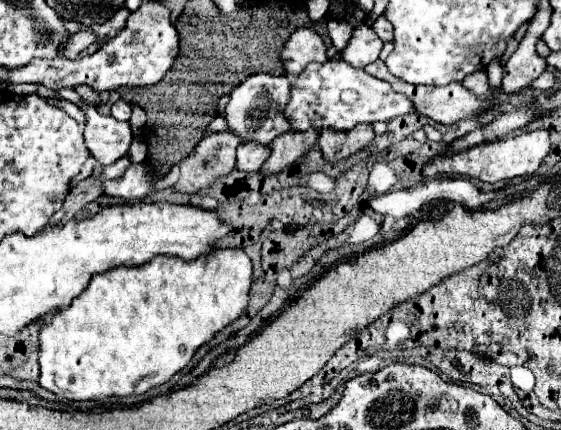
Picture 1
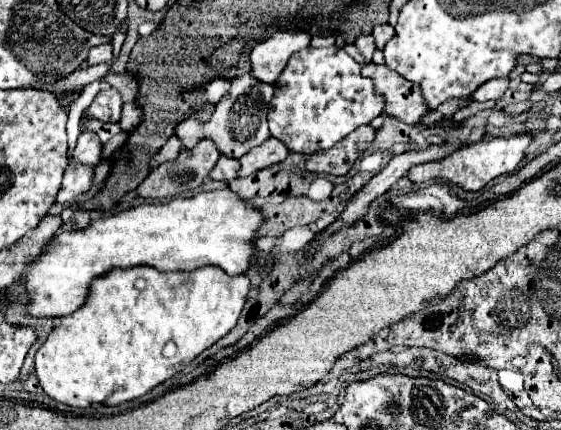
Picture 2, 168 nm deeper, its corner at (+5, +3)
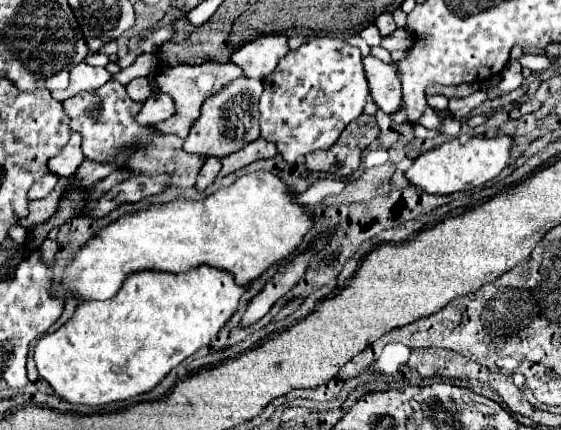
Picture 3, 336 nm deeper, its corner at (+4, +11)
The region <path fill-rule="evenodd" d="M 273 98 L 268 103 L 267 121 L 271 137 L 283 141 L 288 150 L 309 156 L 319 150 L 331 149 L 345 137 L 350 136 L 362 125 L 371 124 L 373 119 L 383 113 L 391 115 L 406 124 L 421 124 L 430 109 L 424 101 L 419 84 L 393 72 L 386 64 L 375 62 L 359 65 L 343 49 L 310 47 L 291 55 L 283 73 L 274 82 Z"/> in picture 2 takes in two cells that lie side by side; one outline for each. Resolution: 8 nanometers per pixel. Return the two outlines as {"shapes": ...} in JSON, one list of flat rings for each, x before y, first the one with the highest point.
{"shapes":[[[310,47,291,55,283,73,274,82,273,98,268,103,267,121,271,137,283,141,288,150,309,156,319,150,331,149,362,125,384,113,385,100,375,90,375,82,362,75,362,65,343,49]],[[369,62,362,65,362,75,375,82,375,90,383,95,384,113,406,124,421,124,430,109,419,84,393,72,386,64]]]}

